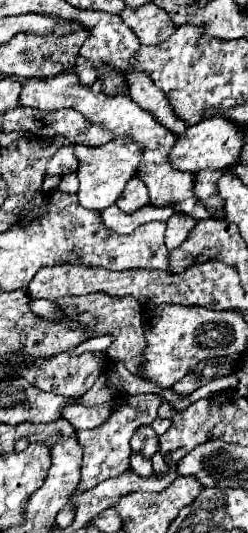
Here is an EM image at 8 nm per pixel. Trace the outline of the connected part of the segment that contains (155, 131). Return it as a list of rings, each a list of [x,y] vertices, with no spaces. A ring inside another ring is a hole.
[[[61,73],[57,77],[49,77],[49,79],[29,79],[21,85],[21,95],[19,95],[19,103],[25,107],[33,107],[39,111],[51,111],[51,109],[75,109],[79,113],[83,113],[91,123],[95,125],[103,125],[105,129],[109,129],[115,137],[135,137],[135,141],[139,141],[139,145],[143,145],[143,167],[139,169],[139,179],[145,183],[145,187],[149,189],[149,199],[151,205],[155,207],[177,207],[179,211],[195,217],[195,219],[225,219],[225,211],[219,213],[211,213],[193,193],[193,185],[195,185],[195,175],[193,173],[183,173],[175,167],[171,167],[169,161],[169,153],[171,147],[175,145],[175,135],[171,131],[167,131],[163,125],[159,125],[151,113],[139,109],[139,105],[135,105],[127,95],[117,95],[117,97],[105,97],[103,93],[95,95],[89,87],[79,85],[75,73]]]

